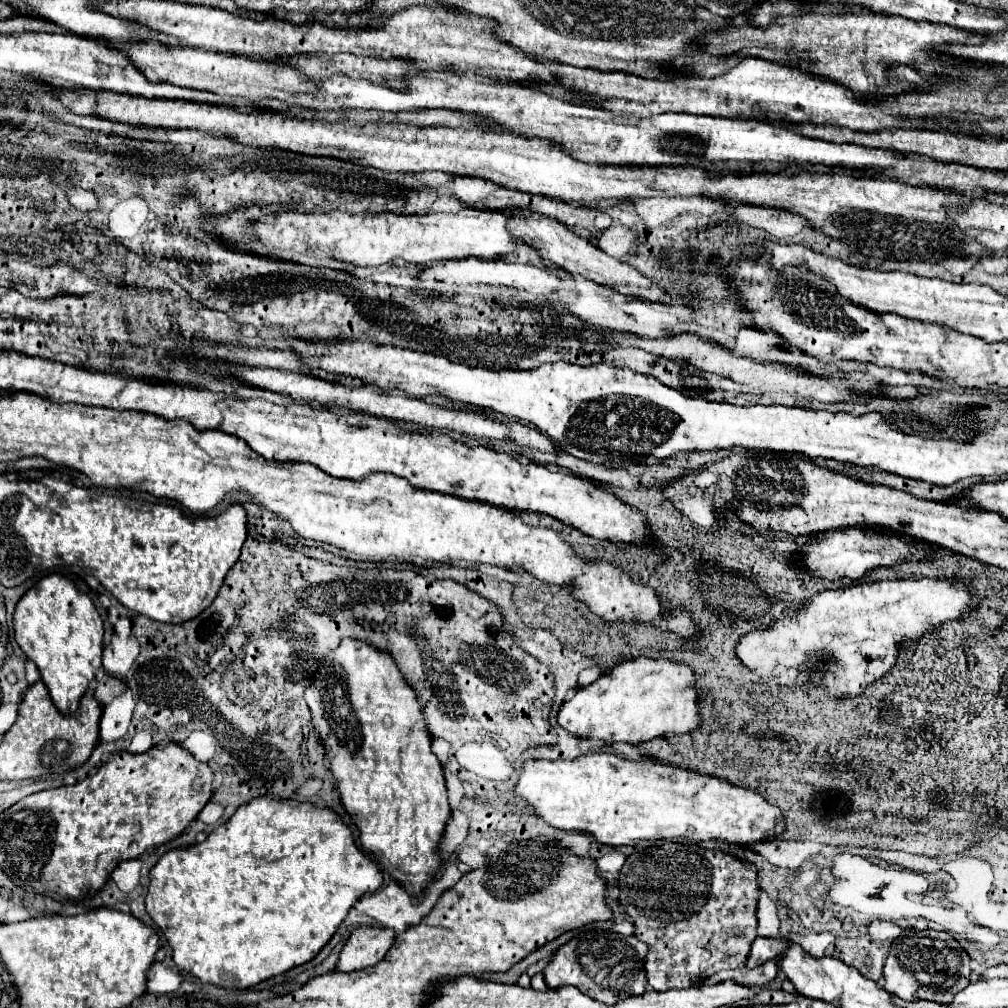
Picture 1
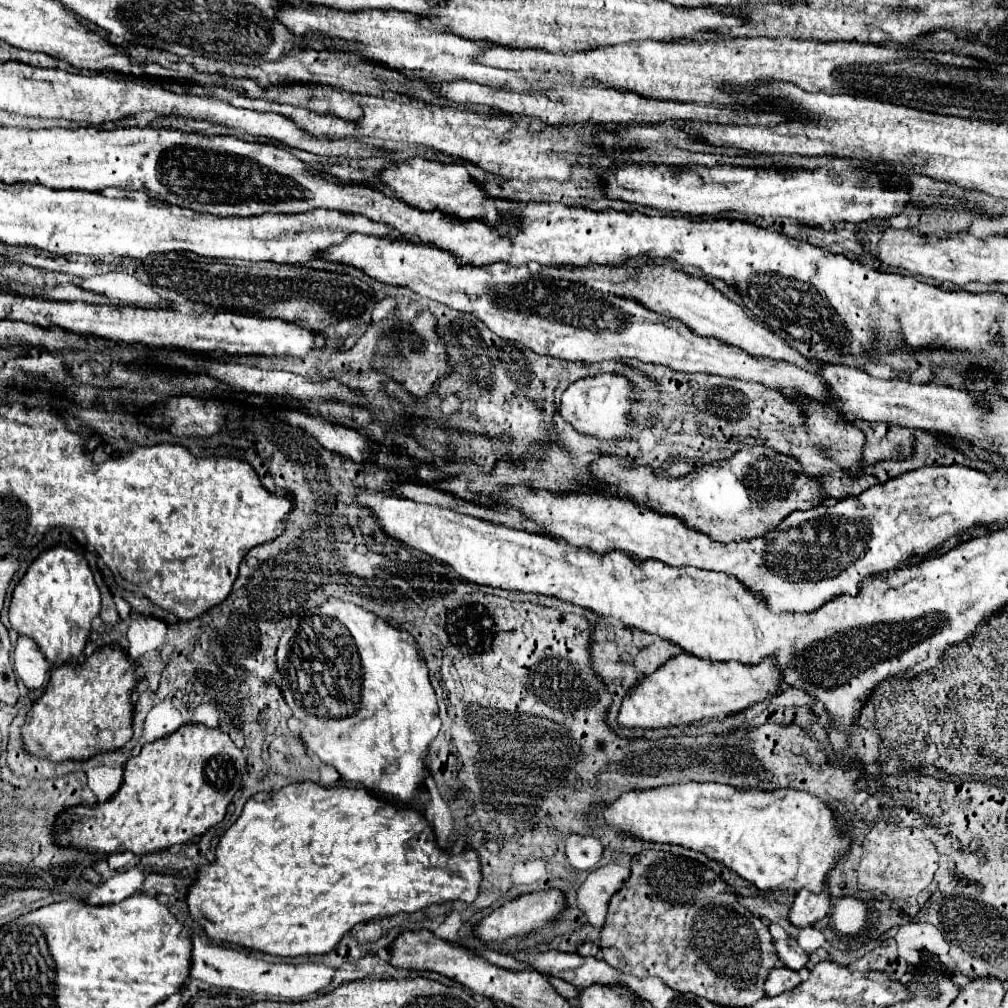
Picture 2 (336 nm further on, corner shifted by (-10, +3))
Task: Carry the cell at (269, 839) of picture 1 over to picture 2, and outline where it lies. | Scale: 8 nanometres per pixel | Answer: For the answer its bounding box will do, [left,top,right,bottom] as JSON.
[186,782,482,958]

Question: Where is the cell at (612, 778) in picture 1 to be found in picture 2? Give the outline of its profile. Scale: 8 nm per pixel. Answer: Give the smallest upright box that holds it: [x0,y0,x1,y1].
[602,782,848,892]

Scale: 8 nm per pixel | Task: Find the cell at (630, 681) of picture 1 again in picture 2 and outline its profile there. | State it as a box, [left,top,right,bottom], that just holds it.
[618,656,782,728]

